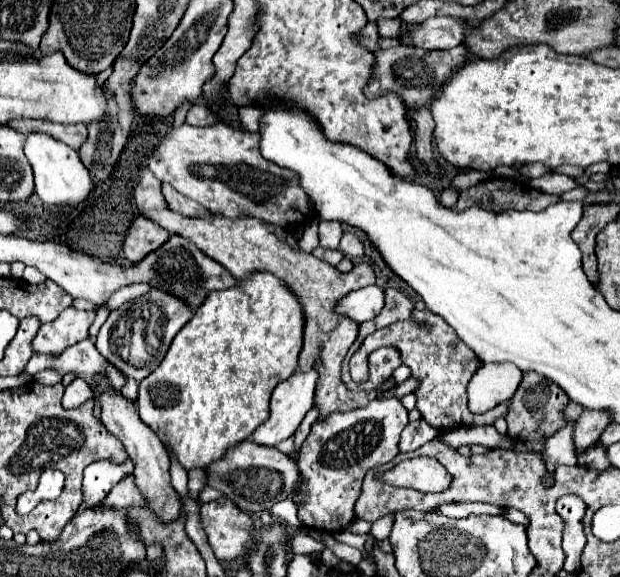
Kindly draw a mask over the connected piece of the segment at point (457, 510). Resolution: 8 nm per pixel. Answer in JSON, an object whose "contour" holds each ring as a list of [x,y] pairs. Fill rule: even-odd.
{"contour":[[[445,503],[441,507],[437,507],[439,513],[447,515],[447,517],[465,517],[465,515],[501,515],[501,507],[495,505],[487,505],[487,503]]]}

